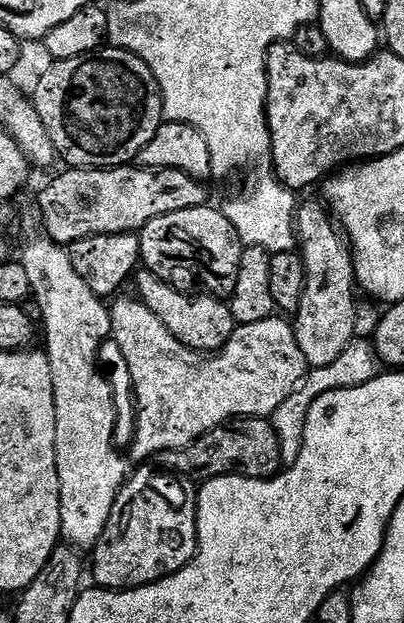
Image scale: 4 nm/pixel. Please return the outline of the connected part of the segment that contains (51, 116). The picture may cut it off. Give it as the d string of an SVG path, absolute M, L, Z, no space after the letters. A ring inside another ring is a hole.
M103 48L93 54L54 62L37 82L39 88L32 95L34 107L40 112L40 120L44 120L44 128L48 128L48 136L52 136L55 151L70 168L109 168L133 163L164 121L162 93L152 68L127 50Z

